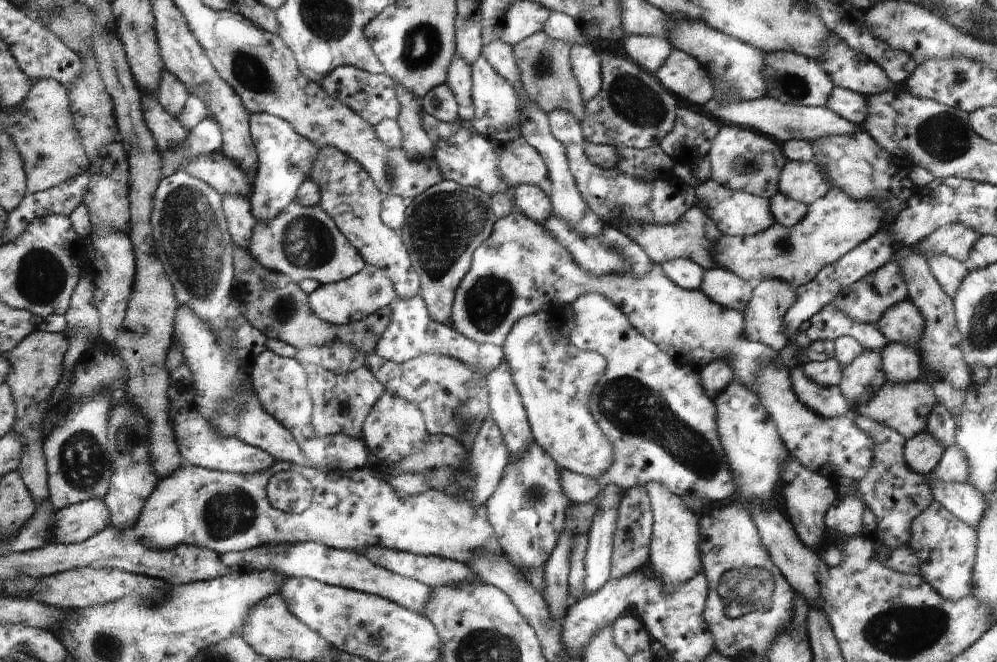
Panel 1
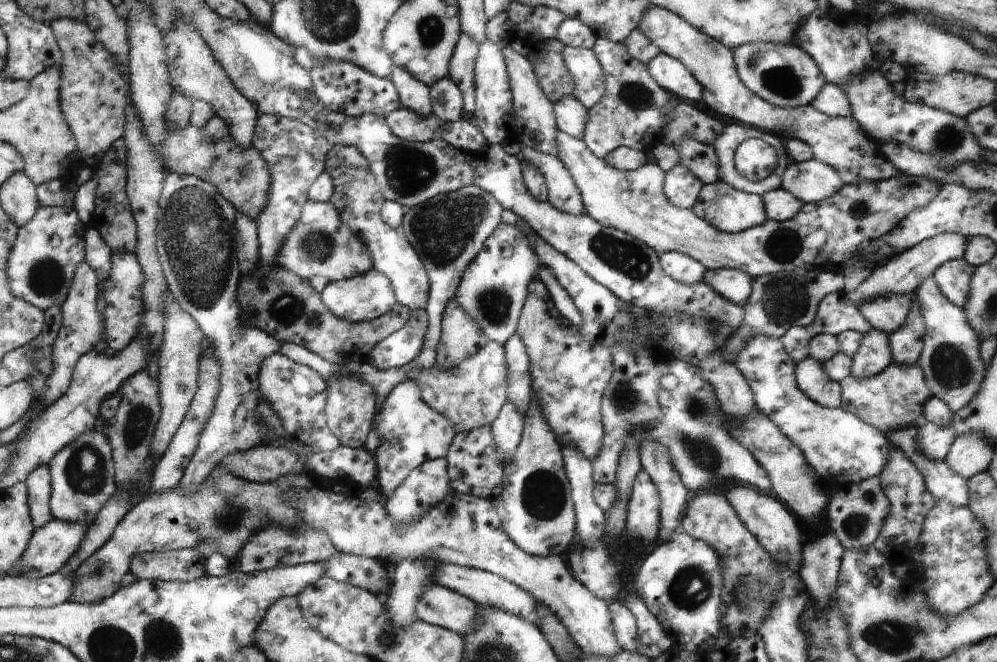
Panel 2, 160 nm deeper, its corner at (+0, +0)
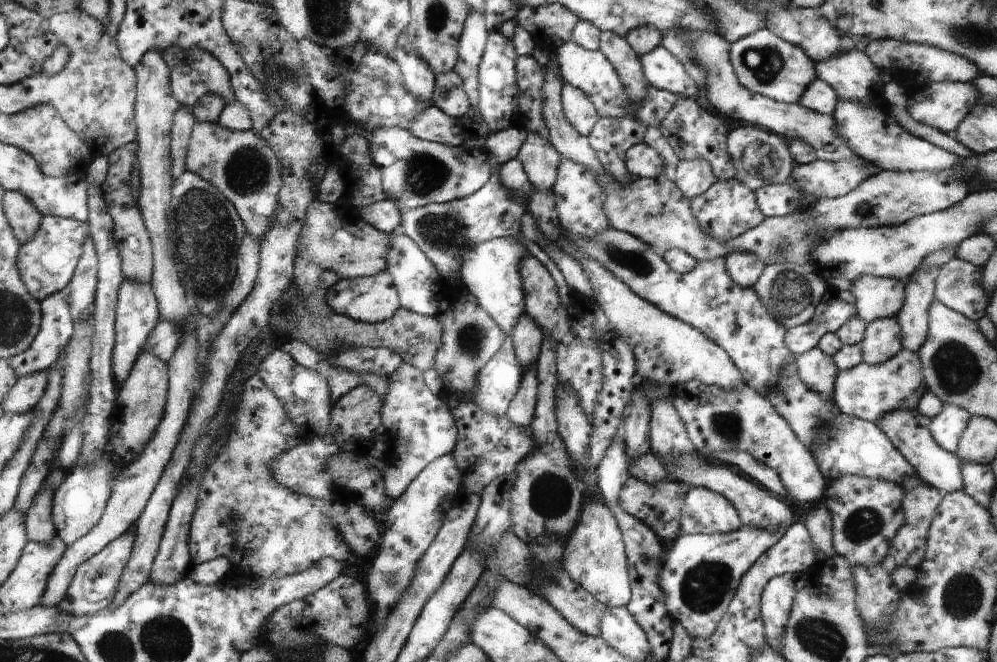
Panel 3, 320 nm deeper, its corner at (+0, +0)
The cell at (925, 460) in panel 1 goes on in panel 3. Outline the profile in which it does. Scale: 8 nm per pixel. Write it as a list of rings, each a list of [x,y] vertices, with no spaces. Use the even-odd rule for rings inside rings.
[[[944,403],[943,411],[931,419],[929,429],[932,438],[949,453],[957,451],[960,437],[967,427],[971,414],[959,406]]]

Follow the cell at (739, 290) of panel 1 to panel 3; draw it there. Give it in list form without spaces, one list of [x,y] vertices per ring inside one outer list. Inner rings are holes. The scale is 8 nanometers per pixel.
[[[734,251],[725,259],[726,268],[730,276],[740,285],[752,285],[760,278],[765,269],[765,264],[754,256],[754,253]]]

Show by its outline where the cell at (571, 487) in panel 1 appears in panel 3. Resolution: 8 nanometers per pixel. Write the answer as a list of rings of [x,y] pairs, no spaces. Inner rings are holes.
[[[629,475],[629,479],[621,492],[621,503],[629,513],[637,516],[641,521],[645,521],[654,532],[658,532],[657,536],[664,542],[665,546],[670,546],[673,541],[672,538],[676,538],[678,530],[681,531],[681,510],[685,505],[685,498],[690,489],[691,487],[685,482],[678,482],[670,477],[666,478],[664,485],[658,486]]]

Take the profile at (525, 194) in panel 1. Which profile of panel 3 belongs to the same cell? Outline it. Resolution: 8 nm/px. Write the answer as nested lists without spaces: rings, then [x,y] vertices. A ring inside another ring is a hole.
[[[529,133],[517,159],[523,164],[528,180],[536,189],[550,191],[557,182],[560,153],[538,133]]]

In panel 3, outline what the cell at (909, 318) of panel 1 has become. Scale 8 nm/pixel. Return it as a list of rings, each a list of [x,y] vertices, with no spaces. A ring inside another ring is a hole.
[[[862,275],[852,285],[851,293],[857,302],[857,315],[867,323],[880,317],[897,315],[900,312],[905,299],[905,283],[890,277]]]

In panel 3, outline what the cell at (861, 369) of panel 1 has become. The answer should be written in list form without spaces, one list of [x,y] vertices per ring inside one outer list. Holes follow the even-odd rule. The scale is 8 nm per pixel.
[[[897,315],[865,323],[865,335],[860,343],[863,361],[868,364],[884,362],[900,352],[903,346]]]

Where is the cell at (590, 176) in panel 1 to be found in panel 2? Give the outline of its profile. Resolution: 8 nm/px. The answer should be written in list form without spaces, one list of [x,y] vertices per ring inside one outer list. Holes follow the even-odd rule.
[[[558,130],[556,142],[559,159],[565,163],[574,182],[581,189],[587,214],[601,225],[630,233],[630,236],[637,237],[659,254],[676,251],[696,259],[706,270],[738,269],[749,274],[753,280],[780,271],[795,272],[797,275],[814,279],[822,270],[841,269],[860,246],[892,232],[913,208],[925,207],[940,192],[940,184],[929,181],[926,177],[900,175],[899,178],[890,177],[876,182],[860,179],[859,183],[845,184],[838,192],[820,202],[803,203],[802,208],[791,219],[775,221],[767,218],[764,223],[744,232],[727,233],[711,225],[707,220],[702,220],[691,208],[675,207],[665,195],[666,172],[653,160],[649,160],[635,171],[628,172],[617,169],[596,156],[583,138],[579,139]]]

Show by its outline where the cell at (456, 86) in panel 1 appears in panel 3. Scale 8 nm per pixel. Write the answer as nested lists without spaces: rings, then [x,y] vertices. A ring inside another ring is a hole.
[[[482,13],[470,14],[460,38],[460,58],[453,68],[464,81],[465,91],[474,108],[479,106],[479,64],[488,35],[485,16]]]

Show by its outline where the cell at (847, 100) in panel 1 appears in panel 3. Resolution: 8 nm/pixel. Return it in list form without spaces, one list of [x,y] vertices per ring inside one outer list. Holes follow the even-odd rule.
[[[816,77],[810,81],[810,84],[807,84],[806,90],[800,95],[797,103],[814,112],[832,115],[838,101],[840,98],[836,91],[827,82]]]

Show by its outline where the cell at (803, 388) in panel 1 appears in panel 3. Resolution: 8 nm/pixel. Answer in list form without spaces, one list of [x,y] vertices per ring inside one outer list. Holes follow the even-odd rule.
[[[817,346],[795,357],[798,372],[805,386],[815,393],[823,394],[827,399],[832,399],[839,373],[833,357],[822,352]]]

